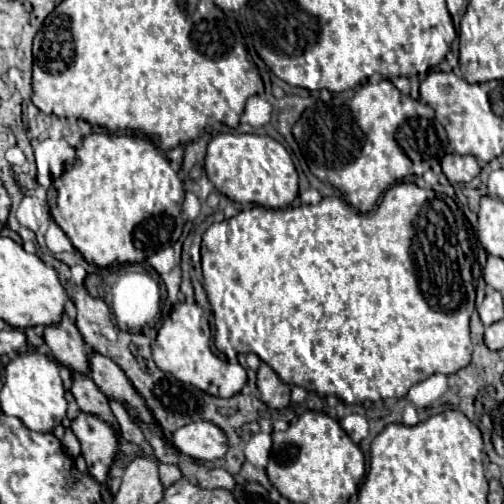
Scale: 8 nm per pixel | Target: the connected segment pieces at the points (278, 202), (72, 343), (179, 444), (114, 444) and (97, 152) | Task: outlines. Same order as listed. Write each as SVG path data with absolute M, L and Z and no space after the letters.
M217 134L205 156L205 172L211 184L229 200L257 204L263 208L283 208L297 198L297 172L287 150L269 136L259 134Z
M63 316L57 326L45 328L45 342L59 364L77 374L89 374L89 354L85 350L83 338L77 326L71 324L67 316Z
M191 422L173 434L173 446L201 462L223 458L229 444L225 432L213 422Z
M83 412L73 420L71 430L81 444L81 454L87 462L89 474L95 482L103 484L117 456L119 434L105 420L99 420L97 416L83 416Z
M107 132L85 136L77 148L73 168L55 180L55 188L56 208L51 210L51 216L62 230L65 230L62 225L66 225L65 234L89 264L109 266L113 262L143 262L157 250L177 242L181 236L181 206L185 190L179 176L169 166L169 160L149 139Z

